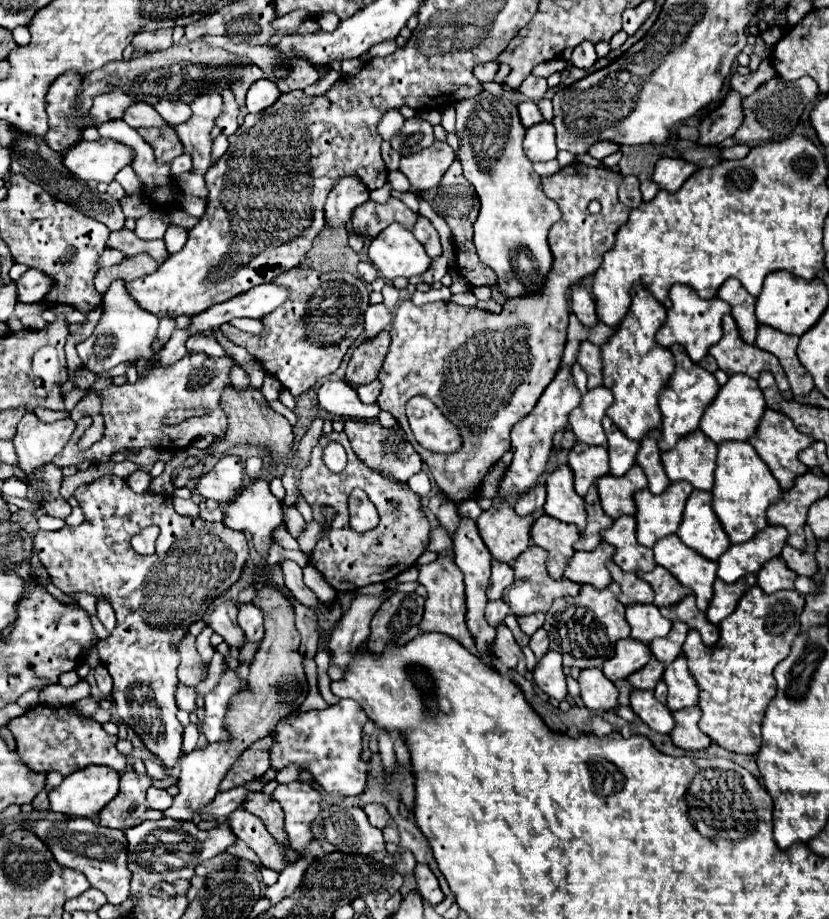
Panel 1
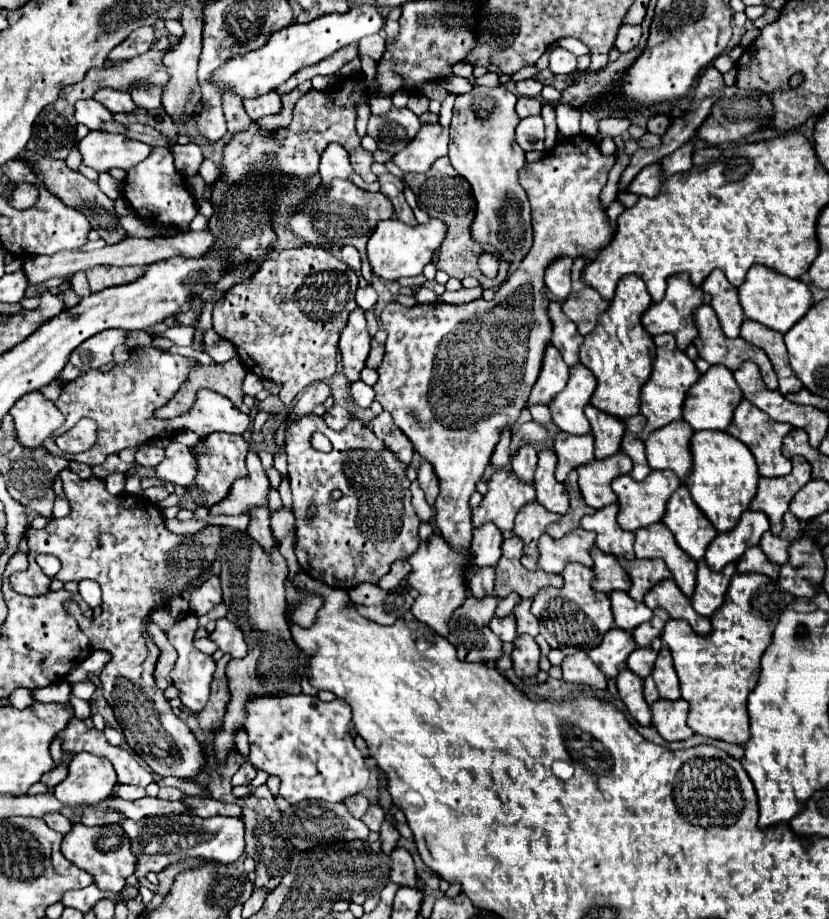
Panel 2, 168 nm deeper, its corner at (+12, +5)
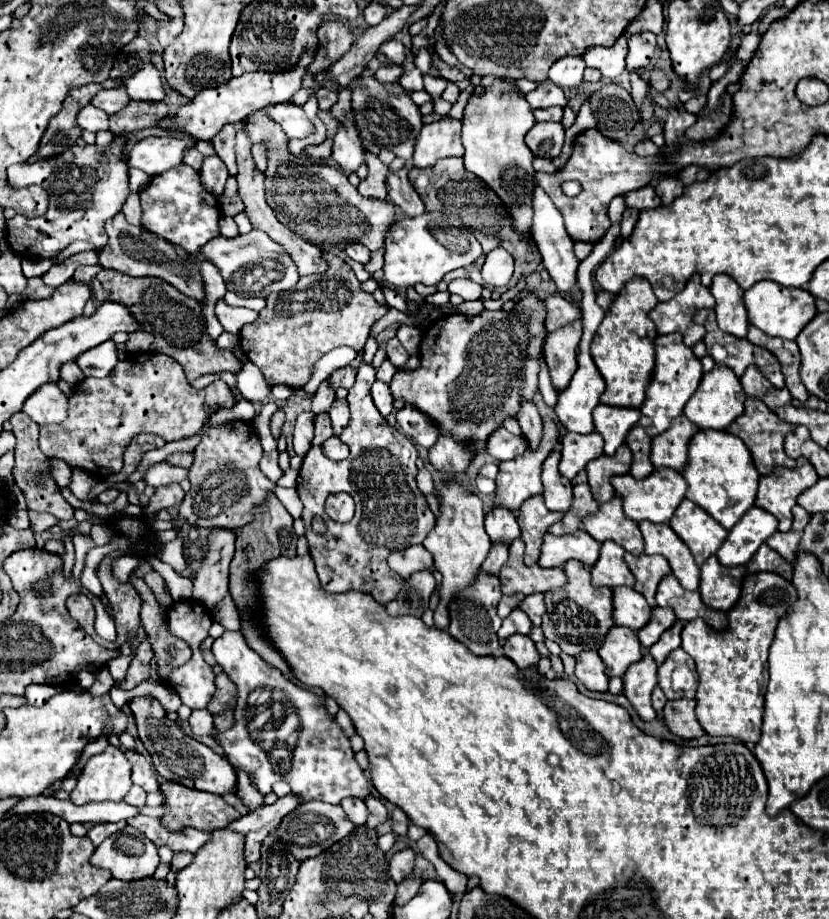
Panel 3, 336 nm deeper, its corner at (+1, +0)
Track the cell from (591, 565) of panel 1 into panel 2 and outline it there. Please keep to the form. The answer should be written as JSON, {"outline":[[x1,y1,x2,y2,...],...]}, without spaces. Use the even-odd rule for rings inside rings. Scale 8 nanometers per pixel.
{"outline":[[582,528,572,530,560,540,542,534,542,538,538,540,538,550,540,550,538,566,552,574,562,574,562,568,566,568,566,564,570,562,578,562,582,566,592,568,594,562,590,556,590,548,594,546,594,540,596,534,590,534]]}

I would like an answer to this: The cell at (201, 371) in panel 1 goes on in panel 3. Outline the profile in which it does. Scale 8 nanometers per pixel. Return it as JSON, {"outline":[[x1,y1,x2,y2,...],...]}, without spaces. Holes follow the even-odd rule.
{"outline":[[135,353,119,361,113,375,103,379,83,379,75,385,69,397,69,415,65,423,39,427,39,447,47,457,65,459,71,467,89,471,95,479,105,479,115,475,123,467,123,451,131,439,139,433,155,433,165,441,181,441,197,435,205,423,205,407,217,405,219,397,195,391,185,379,183,367,169,355,161,353]]}

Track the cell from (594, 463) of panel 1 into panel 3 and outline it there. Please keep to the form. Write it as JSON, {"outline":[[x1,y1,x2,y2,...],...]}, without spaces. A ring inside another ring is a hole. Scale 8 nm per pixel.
{"outline":[[565,433,561,439,561,463,559,471,563,477,573,479,591,459,603,455,603,439,601,435,587,433]]}

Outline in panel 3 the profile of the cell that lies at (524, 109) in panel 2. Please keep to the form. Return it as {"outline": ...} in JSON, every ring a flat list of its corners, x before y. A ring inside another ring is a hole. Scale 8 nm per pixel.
{"outline":[[547,107,547,109,535,109,535,119,537,121,561,121,563,109,561,107]]}

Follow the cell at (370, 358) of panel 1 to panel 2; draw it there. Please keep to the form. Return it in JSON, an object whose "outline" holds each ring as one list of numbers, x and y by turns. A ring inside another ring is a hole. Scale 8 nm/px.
{"outline":[[380,328,376,332,376,336,372,338,372,348,370,348,370,354,368,354,368,360,366,360,368,368,378,368,380,366,382,356,384,356,384,342,386,342,386,330]]}

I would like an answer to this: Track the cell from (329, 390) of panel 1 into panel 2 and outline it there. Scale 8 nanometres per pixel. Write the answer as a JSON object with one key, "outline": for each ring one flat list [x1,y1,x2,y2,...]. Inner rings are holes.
{"outline":[[362,380,348,384,348,392,352,396,352,402,360,408,368,408,374,400,374,390,370,386,366,386]]}

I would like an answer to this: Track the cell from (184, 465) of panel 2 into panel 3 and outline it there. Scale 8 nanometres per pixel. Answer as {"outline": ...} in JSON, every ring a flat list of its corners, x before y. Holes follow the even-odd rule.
{"outline":[[161,461,161,463,151,465,151,467,143,473,143,481,145,481,145,485,161,487,161,485,169,485,171,481,173,481,173,483,181,483,181,481,187,477,187,473,189,473,187,469,181,469,181,467,169,465,167,461]]}

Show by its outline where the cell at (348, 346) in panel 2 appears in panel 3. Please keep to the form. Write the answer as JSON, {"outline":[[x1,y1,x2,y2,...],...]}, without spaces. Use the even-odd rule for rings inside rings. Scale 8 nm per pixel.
{"outline":[[363,361,357,369,357,381,347,395,351,419,345,431,339,435,339,439,351,449,351,457,347,457,347,461,331,461,323,455,321,443,333,437,333,427,329,419,321,415,315,417,315,439,303,459,297,477,297,491,303,501,303,521,305,537,309,539,309,553,315,561,323,589,329,593,363,591,369,593,377,603,385,605,397,597,405,583,401,575,389,569,389,553,423,543,435,525,435,515,415,483,417,447,399,429,391,427,377,411,369,391,373,381,375,369],[337,491,345,491,355,499,355,517,349,523,337,523,325,513,323,505,327,495],[317,515,327,525,323,535,315,533,311,527,313,517]]}

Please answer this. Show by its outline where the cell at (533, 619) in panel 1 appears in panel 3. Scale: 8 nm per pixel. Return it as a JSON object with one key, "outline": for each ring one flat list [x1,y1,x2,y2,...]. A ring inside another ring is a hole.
{"outline":[[503,595,499,601,499,617,505,619,519,603,521,603,521,595]]}

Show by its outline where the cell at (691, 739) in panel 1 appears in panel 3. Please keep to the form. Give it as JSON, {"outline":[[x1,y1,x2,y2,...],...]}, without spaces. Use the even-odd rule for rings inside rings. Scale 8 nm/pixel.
{"outline":[[695,699,667,701,663,709,663,721,671,733,683,739,693,739,703,735,703,729,695,717]]}

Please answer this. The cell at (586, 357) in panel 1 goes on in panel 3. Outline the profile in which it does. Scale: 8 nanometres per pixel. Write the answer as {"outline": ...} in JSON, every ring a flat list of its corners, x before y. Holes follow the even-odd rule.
{"outline":[[553,293,549,295,545,301,545,307,547,307,547,321,545,321,545,327,547,331,555,331,567,323,571,323,573,319,577,319,581,315,581,311,577,307,573,307,563,295,559,293]]}

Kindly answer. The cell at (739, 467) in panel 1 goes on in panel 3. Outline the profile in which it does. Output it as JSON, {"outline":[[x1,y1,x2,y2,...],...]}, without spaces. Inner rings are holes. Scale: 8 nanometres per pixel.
{"outline":[[699,429,687,447,687,465,681,471,689,483,687,499,705,509,725,529,731,529,741,515,753,507,757,495,759,473,751,461,749,449,741,439,717,429]]}

